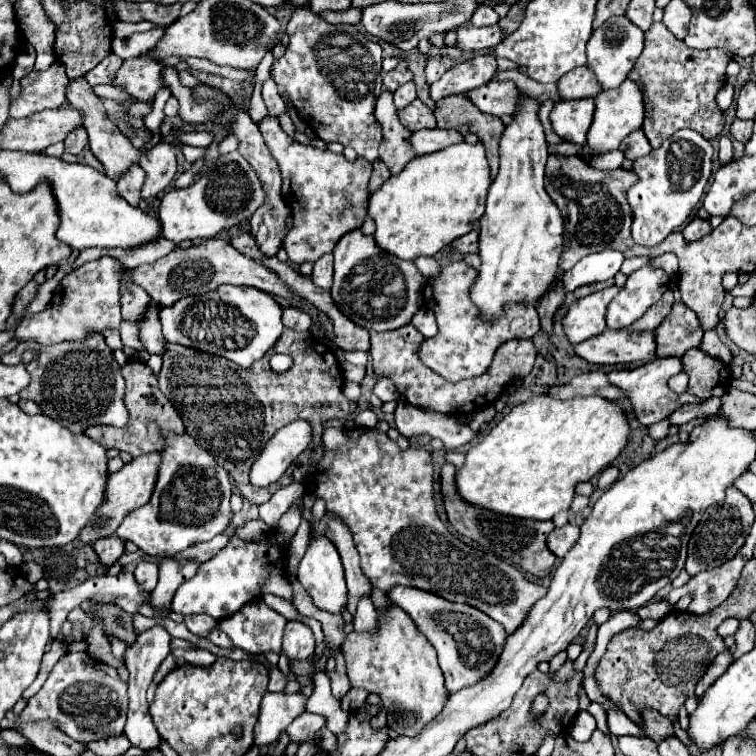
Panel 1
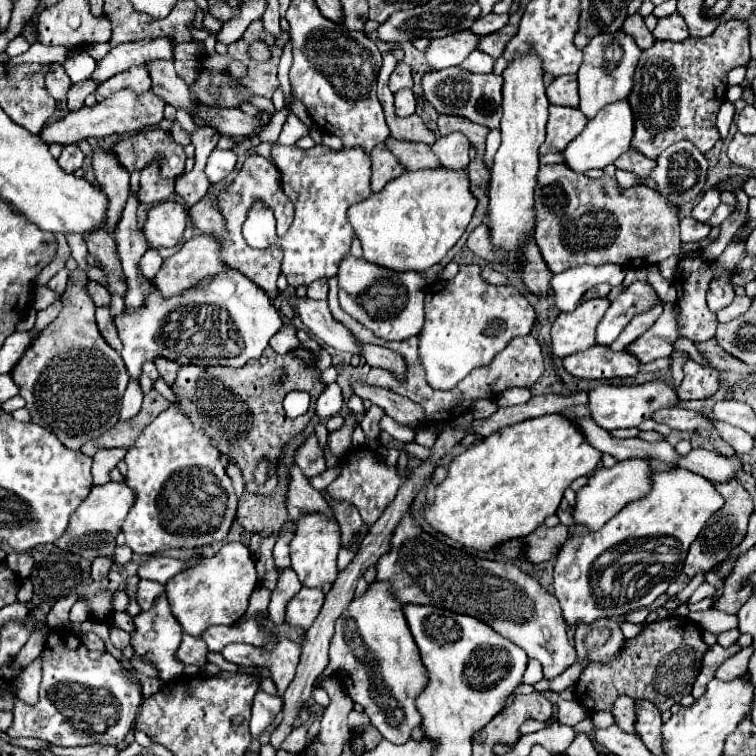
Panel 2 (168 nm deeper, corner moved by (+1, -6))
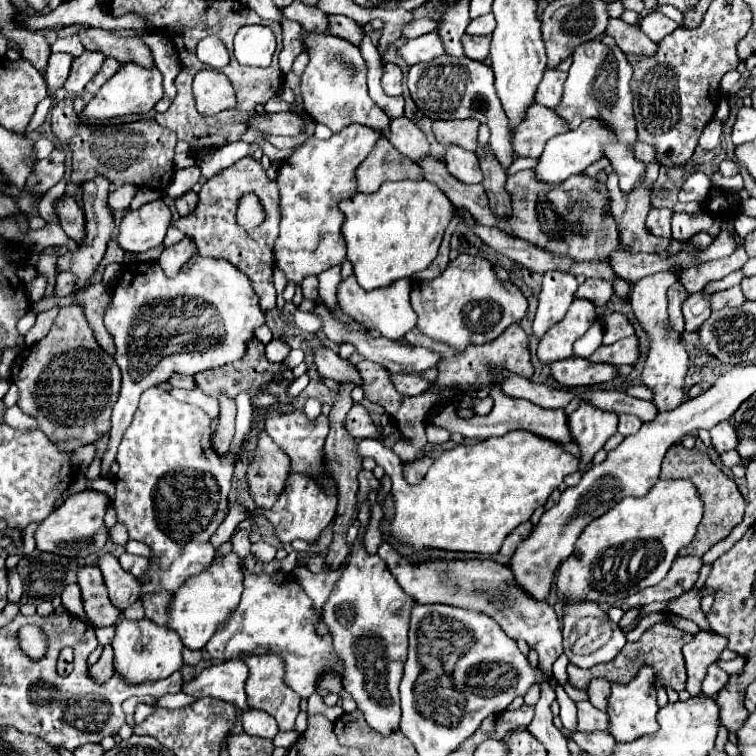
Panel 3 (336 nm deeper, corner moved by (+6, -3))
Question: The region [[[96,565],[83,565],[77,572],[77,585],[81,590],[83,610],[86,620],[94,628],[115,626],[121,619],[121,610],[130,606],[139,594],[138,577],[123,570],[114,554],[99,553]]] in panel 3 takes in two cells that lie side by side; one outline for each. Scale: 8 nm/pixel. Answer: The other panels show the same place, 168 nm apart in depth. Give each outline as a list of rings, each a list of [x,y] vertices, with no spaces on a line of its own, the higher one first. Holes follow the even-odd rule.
[[[101,552],[97,558],[96,565],[102,573],[110,601],[119,607],[119,610],[125,610],[135,602],[139,594],[138,577],[131,576],[123,570],[116,556],[110,552]]]
[[[83,565],[77,572],[86,620],[94,628],[115,626],[121,619],[121,610],[109,598],[98,565]]]

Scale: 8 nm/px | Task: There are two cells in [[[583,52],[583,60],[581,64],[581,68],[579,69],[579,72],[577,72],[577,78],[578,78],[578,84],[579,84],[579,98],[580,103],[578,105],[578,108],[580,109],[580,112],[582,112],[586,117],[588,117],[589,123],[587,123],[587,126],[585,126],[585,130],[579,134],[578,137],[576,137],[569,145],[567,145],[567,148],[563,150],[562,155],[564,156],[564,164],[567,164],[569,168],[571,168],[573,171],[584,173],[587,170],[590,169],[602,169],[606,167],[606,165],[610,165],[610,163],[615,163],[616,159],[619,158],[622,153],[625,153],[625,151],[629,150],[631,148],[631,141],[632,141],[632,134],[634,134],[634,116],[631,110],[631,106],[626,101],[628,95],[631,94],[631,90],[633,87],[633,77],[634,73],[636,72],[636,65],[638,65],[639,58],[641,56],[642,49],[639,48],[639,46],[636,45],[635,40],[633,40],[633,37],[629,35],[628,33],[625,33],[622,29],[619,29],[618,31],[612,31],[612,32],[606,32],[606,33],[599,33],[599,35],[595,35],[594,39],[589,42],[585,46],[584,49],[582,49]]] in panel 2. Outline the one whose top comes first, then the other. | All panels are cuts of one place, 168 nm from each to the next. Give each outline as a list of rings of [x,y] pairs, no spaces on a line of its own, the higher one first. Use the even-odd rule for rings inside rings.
[[[622,29],[618,31],[599,33],[582,49],[583,60],[577,72],[580,103],[578,108],[590,120],[597,115],[598,110],[606,105],[627,100],[633,87],[633,77],[636,72],[642,49],[636,45],[633,37]]]
[[[620,99],[598,110],[597,115],[589,120],[585,130],[563,150],[564,164],[573,171],[584,173],[590,169],[602,169],[615,163],[622,153],[631,148],[634,134],[634,116],[629,103]]]

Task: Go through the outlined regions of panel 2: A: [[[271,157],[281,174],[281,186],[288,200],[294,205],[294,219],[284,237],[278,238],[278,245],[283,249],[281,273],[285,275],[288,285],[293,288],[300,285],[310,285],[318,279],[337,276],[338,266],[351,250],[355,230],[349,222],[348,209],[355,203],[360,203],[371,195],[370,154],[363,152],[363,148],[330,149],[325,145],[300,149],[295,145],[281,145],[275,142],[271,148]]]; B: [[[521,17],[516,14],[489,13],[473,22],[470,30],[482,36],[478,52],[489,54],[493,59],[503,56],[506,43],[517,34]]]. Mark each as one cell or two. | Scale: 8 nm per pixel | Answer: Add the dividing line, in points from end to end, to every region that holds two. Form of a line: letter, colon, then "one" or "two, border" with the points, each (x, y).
A: one
B: two, border (510, 16), (500, 29), (482, 36)

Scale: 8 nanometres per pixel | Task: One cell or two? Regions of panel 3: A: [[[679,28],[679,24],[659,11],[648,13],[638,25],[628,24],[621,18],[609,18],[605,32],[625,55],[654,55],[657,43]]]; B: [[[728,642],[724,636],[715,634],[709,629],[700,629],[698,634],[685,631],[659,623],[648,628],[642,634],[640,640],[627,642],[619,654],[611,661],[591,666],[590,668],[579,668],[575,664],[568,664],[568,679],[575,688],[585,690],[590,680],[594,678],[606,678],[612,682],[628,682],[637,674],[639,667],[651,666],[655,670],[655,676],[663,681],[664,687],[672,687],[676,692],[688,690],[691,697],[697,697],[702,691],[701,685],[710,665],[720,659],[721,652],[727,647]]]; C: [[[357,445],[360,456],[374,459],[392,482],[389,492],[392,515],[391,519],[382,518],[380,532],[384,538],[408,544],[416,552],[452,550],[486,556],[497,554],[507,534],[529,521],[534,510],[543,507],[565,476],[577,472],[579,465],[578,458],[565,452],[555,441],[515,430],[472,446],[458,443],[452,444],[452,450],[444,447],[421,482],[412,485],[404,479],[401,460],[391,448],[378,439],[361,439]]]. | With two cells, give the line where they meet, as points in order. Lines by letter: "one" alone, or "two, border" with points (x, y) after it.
A: two, border (638, 24), (638, 28), (651, 41), (656, 43)
B: two, border (694, 638), (681, 648), (686, 671), (685, 688)
C: one

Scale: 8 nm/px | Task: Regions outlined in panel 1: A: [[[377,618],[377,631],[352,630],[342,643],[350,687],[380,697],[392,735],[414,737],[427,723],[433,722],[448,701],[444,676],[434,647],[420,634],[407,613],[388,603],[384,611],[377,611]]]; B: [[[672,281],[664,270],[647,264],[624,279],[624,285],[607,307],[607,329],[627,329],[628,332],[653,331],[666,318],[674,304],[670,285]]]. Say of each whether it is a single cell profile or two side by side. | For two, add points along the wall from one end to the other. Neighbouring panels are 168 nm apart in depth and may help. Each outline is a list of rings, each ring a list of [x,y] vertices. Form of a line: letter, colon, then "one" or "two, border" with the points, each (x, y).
A: one
B: two, border (669, 286), (655, 302), (626, 328)

